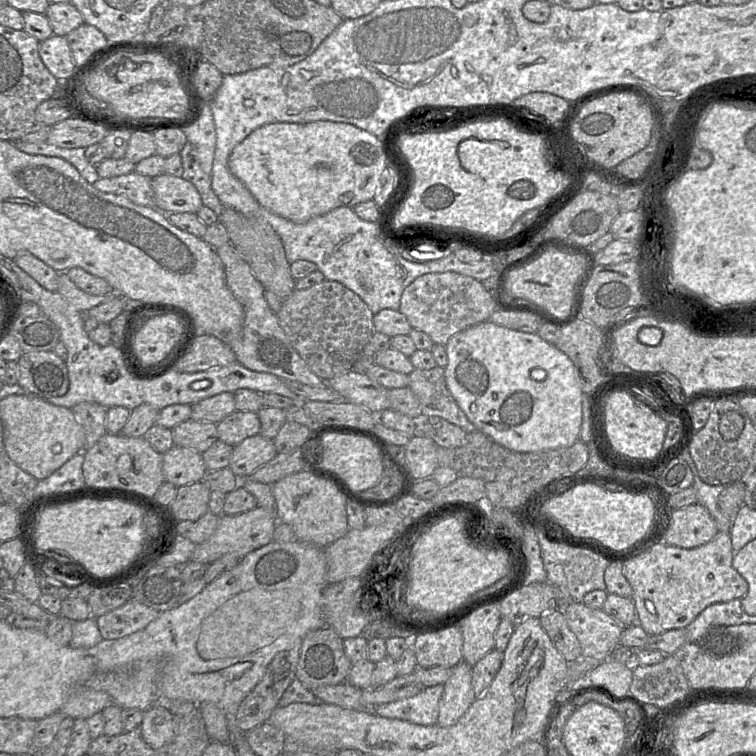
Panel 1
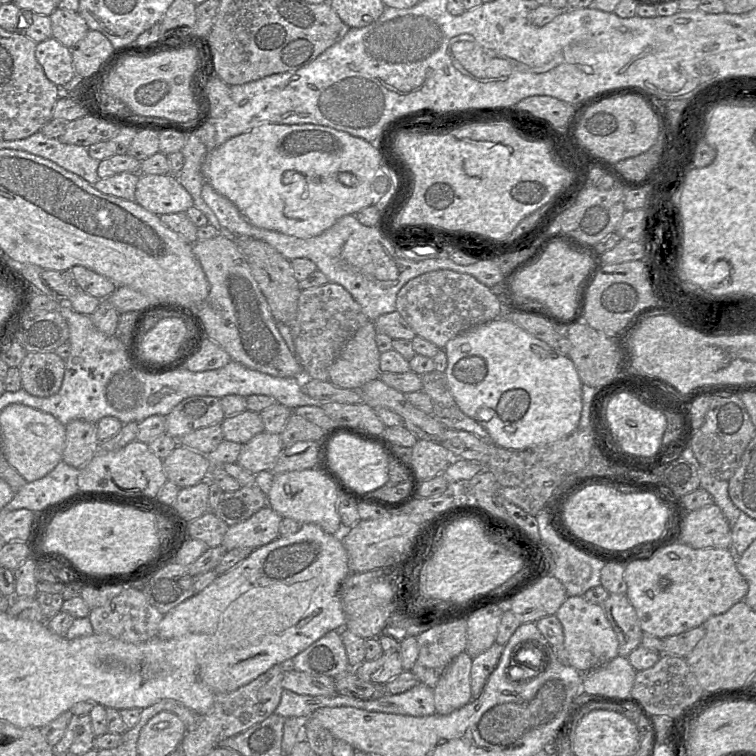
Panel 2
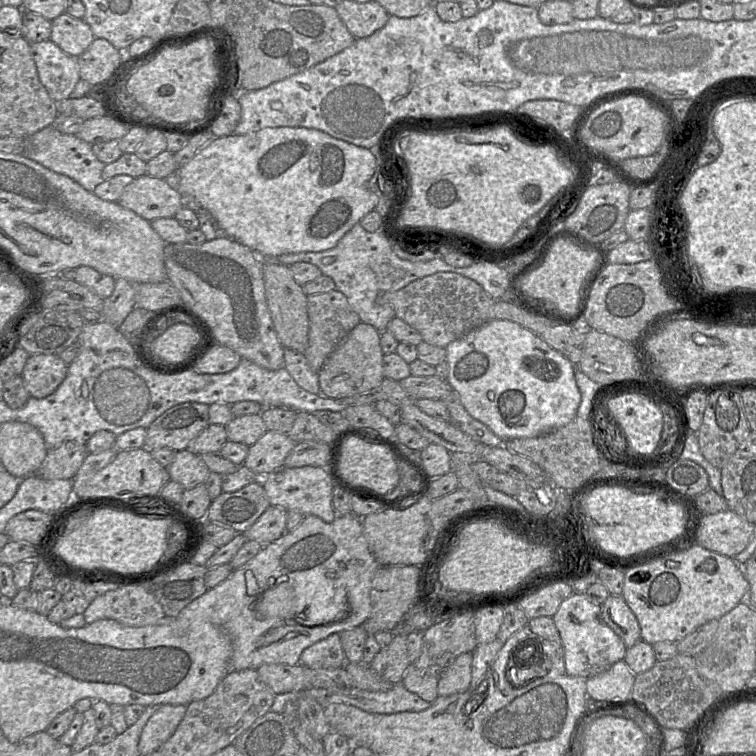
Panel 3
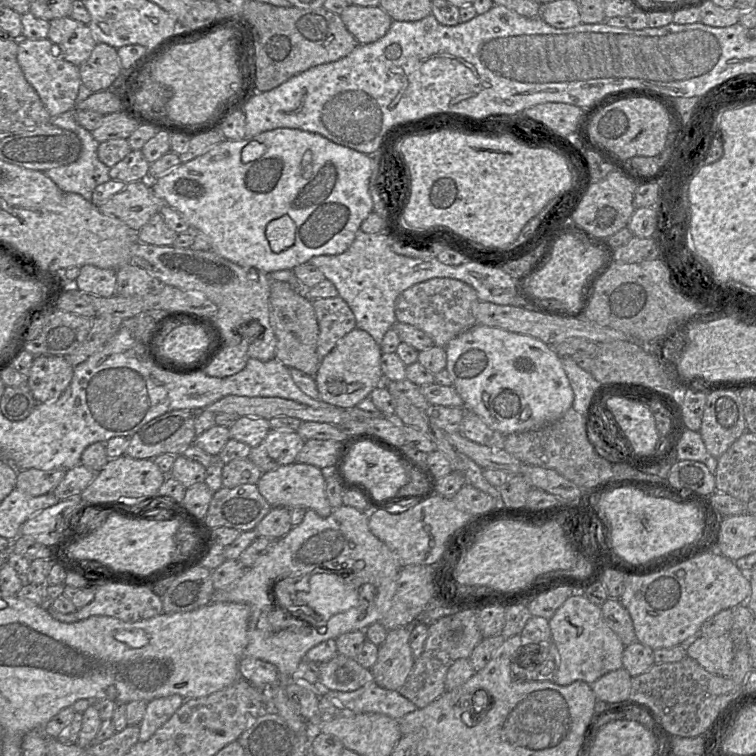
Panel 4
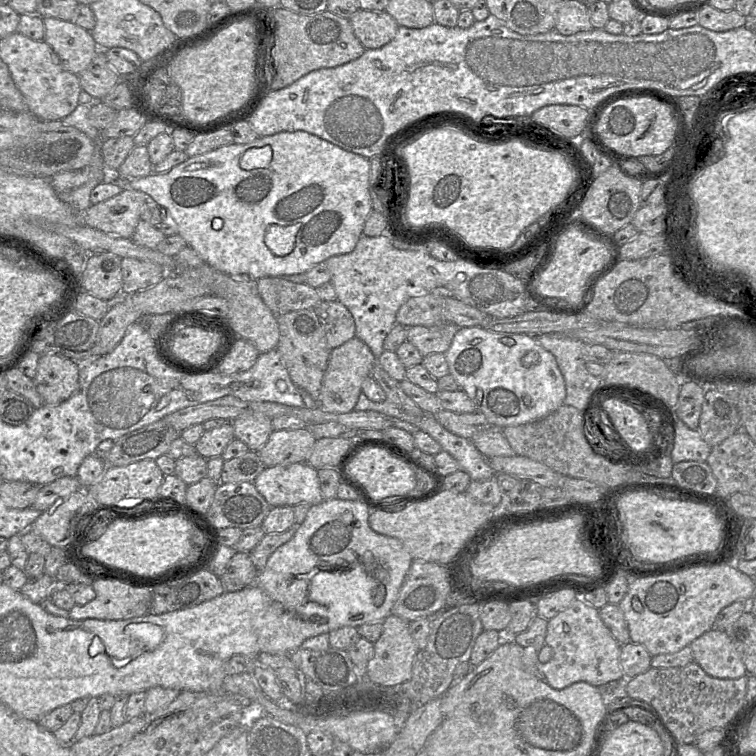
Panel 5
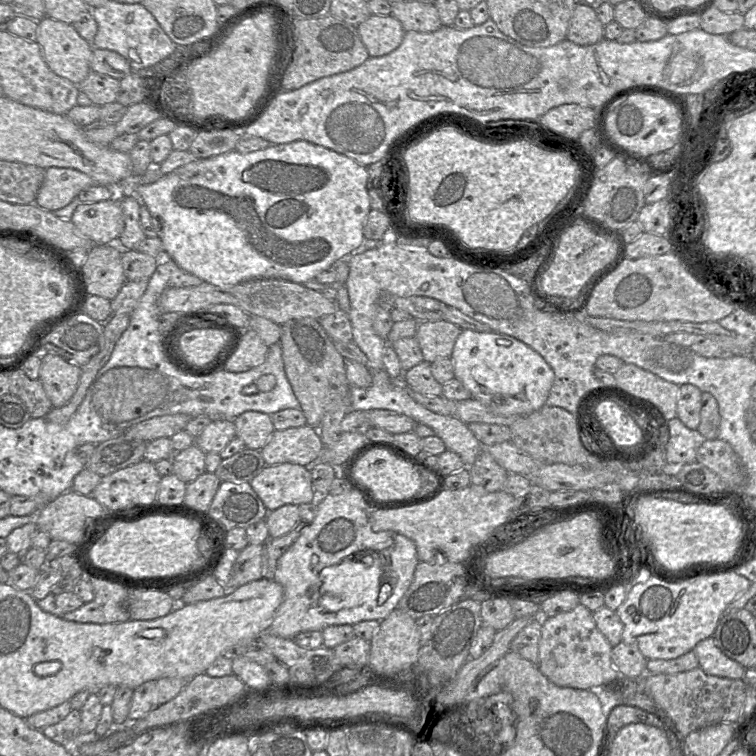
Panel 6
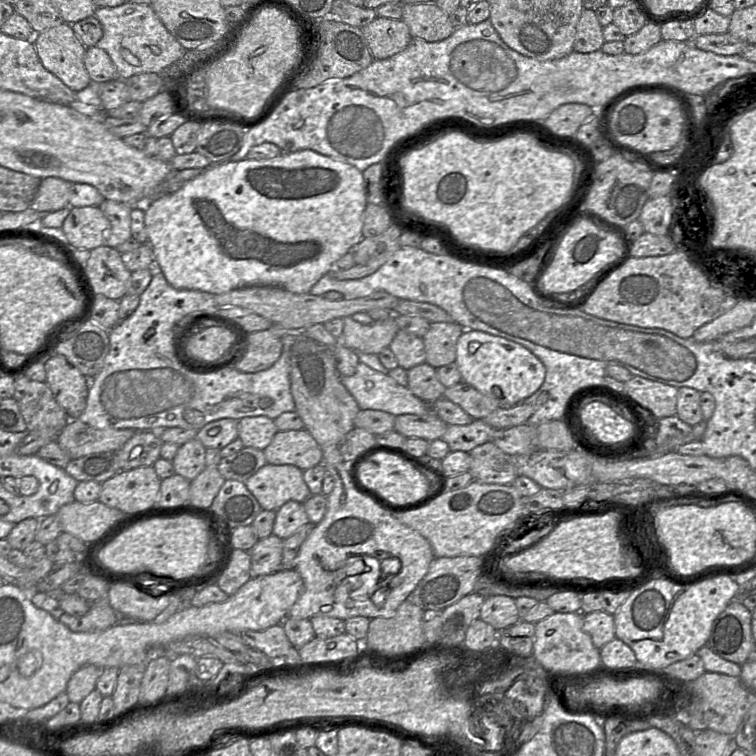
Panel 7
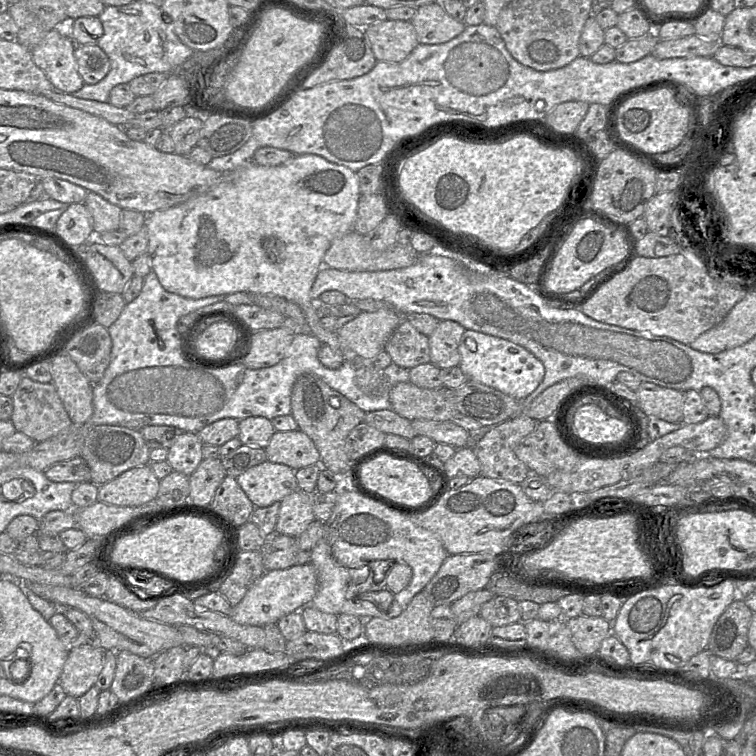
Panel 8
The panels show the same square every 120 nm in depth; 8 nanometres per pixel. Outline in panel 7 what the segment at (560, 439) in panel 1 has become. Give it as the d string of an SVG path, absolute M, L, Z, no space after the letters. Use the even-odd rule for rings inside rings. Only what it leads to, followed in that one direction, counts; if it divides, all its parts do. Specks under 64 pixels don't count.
M465 329L457 341L455 361L462 381L498 401L499 407L510 407L535 393L543 384L546 368L540 359L523 345L487 332Z

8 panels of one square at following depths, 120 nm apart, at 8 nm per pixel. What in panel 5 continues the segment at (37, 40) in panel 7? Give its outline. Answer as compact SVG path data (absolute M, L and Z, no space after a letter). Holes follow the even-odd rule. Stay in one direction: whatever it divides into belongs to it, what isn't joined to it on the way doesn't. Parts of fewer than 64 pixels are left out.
M42 18L45 26L44 41L52 47L63 68L73 74L82 73L100 50L91 31L72 20Z

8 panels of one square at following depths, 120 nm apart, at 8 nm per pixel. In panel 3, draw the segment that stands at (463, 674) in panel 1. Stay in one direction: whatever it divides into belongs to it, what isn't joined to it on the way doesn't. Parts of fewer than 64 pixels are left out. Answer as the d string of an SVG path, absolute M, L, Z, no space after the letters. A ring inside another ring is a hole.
M472 652L460 654L442 672L438 696L449 696L469 689L472 681Z

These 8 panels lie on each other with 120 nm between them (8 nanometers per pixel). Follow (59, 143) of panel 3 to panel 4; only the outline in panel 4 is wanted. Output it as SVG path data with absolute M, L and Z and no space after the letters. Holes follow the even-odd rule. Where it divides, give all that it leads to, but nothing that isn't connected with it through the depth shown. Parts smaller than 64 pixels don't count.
M76 106L63 114L51 118L51 123L60 128L74 132L82 142L79 158L65 166L45 171L60 190L81 195L92 201L94 189L110 180L109 170L98 157L99 142L92 133L79 125L75 119Z

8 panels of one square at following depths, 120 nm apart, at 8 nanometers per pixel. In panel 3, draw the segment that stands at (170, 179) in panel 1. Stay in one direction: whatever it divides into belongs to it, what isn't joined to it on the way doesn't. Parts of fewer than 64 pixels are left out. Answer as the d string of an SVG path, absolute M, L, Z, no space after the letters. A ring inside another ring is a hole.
M145 174L124 188L118 204L150 222L173 218L183 208L183 197L166 179Z

